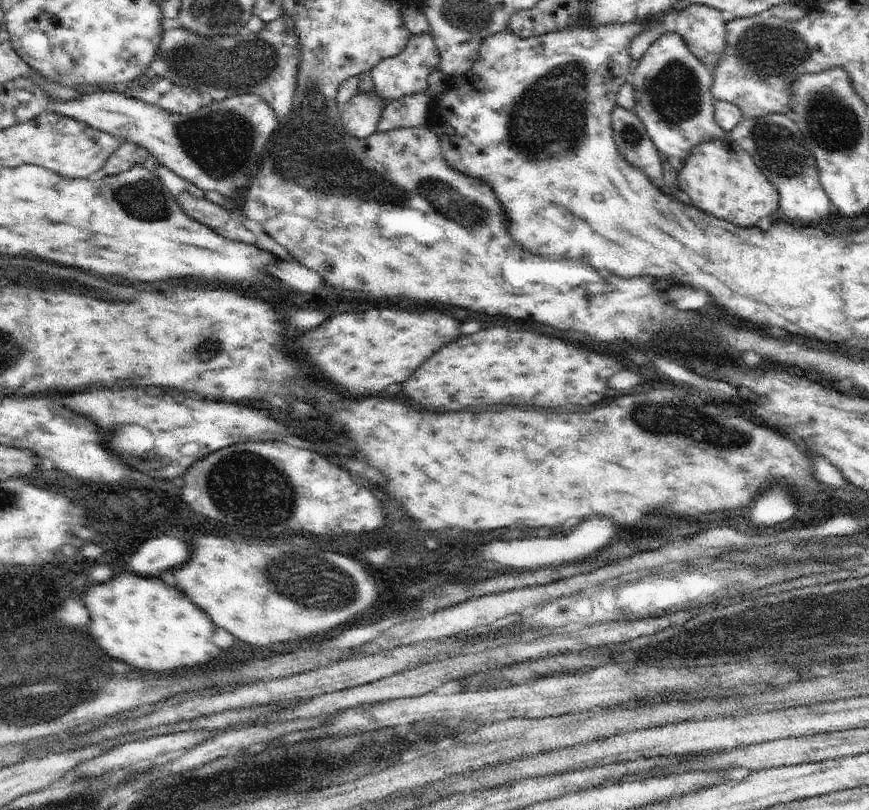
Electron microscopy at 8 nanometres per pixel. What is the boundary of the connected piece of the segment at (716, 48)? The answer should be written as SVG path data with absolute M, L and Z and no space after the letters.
M690 4L686 8L682 8L676 16L676 28L673 32L680 35L680 38L686 44L686 48L692 52L702 64L708 69L714 70L720 65L720 56L726 50L726 23L727 15L710 6L704 4Z

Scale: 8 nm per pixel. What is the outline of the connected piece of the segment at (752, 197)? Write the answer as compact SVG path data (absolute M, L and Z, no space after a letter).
M728 135L724 139L696 146L677 171L677 186L686 192L696 208L716 218L732 220L740 228L752 228L762 218L778 216L778 192L756 167L754 160Z

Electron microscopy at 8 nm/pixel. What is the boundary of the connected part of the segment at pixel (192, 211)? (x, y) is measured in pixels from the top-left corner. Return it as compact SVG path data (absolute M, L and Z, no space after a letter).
M180 192L178 198L180 206L184 208L184 212L188 212L188 216L192 216L194 220L210 226L212 230L216 230L220 236L230 238L230 240L240 240L240 242L248 242L254 246L262 246L262 248L272 248L278 246L268 234L264 234L260 230L258 236L254 236L250 230L246 230L242 224L236 224L236 218L232 218L232 214L228 210L224 210L222 206L206 200L206 198L196 198L194 194L188 192Z

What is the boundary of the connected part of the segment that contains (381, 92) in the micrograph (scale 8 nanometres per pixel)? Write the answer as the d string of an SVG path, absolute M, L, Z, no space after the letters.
M420 34L409 39L406 48L400 54L388 59L382 60L370 73L374 92L388 103L401 100L406 96L426 93L429 90L428 76L433 70L439 69L440 52L436 48L436 42L431 34Z

